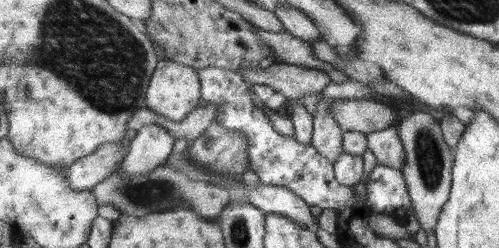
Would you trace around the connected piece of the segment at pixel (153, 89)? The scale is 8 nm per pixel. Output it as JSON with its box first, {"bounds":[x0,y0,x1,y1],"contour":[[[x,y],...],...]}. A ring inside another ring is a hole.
{"bounds":[147,58,200,122],"contour":[[[166,58],[159,60],[147,90],[147,107],[182,122],[200,102],[198,79],[196,70],[191,66]]]}

